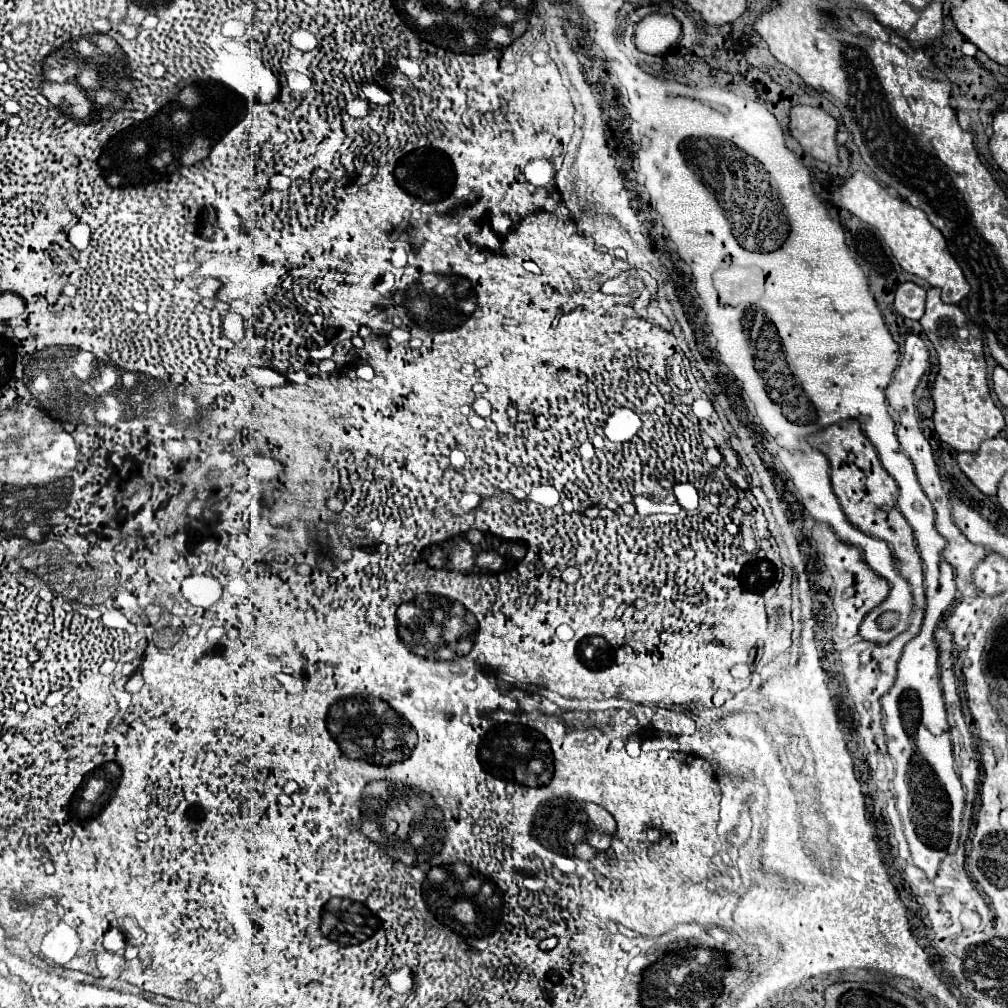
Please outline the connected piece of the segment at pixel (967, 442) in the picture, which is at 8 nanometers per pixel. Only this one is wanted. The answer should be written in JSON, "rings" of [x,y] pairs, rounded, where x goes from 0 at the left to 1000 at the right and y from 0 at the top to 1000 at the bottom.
{"rings":[[[925,285],[921,289],[919,311],[913,320],[931,350],[933,368],[925,384],[925,416],[929,430],[948,447],[968,447],[976,436],[984,436],[996,426],[994,408],[986,402],[980,386],[974,328],[954,311],[950,303],[938,303],[933,297],[931,285]]]}

